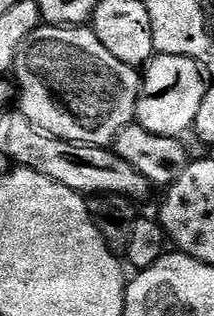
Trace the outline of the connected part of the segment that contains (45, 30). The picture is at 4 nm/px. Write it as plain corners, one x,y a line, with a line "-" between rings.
42,24
22,43
17,52
16,88
21,88
19,112
36,125
42,133
50,133
61,141
79,145
109,147
114,144
117,133
135,117
135,102
139,92
139,77
134,66
125,65
99,39
89,27
62,27

